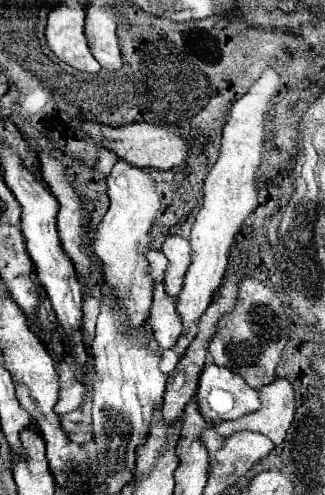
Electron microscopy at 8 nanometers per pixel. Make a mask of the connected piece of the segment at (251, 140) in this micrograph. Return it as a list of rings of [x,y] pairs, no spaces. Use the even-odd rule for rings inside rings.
[[[273,67],[265,69],[259,81],[253,83],[251,89],[231,105],[231,111],[223,125],[221,155],[205,179],[203,207],[195,215],[195,223],[191,229],[191,251],[193,251],[191,267],[185,275],[183,289],[177,297],[177,313],[183,323],[183,335],[179,343],[175,343],[173,351],[179,357],[185,355],[189,343],[197,333],[197,323],[201,315],[211,305],[211,299],[215,299],[215,291],[219,289],[219,283],[223,281],[223,275],[229,263],[227,257],[229,257],[229,247],[233,243],[235,233],[239,231],[247,215],[255,209],[255,203],[257,203],[255,171],[261,165],[261,157],[263,157],[263,135],[265,135],[263,123],[267,115],[267,105],[273,99],[273,95],[279,91],[279,87],[281,87],[279,73]]]

